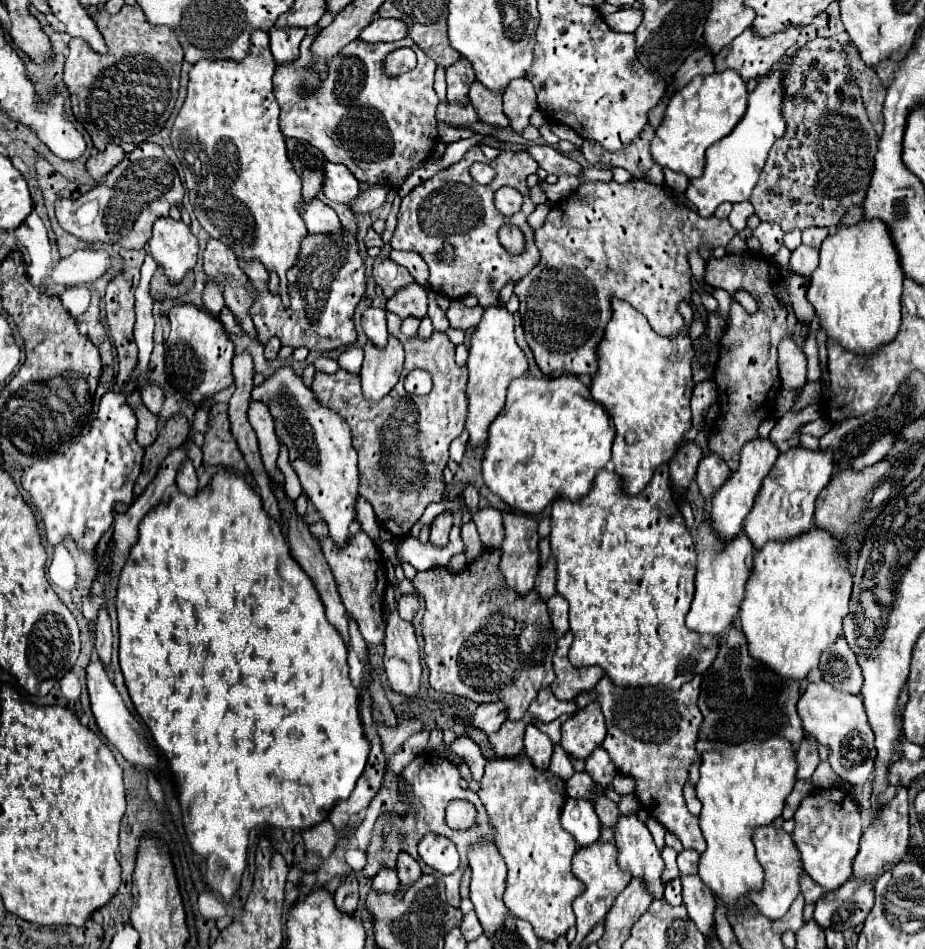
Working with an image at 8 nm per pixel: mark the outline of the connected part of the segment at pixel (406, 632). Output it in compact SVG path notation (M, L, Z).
M392 586L386 588L386 600L384 604L390 608L390 616L388 616L388 624L386 624L386 636L384 636L384 668L386 668L386 676L388 682L392 686L394 692L398 692L404 698L414 700L420 692L420 680L422 680L422 658L420 658L420 646L416 642L416 632L414 626L406 620L402 620L396 612L396 600L394 600L394 590Z

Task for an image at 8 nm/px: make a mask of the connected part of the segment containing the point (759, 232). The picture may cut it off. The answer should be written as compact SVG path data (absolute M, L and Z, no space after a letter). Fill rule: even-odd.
M762 222L754 230L754 236L760 240L760 246L762 246L764 256L774 256L782 248L782 236L784 236L784 232L780 230L778 224Z

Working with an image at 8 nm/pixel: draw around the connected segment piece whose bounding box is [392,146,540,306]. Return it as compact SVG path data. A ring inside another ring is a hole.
M472 146L460 162L450 166L448 170L438 172L434 178L416 186L408 196L402 198L398 226L394 230L392 248L394 250L414 250L418 252L426 264L430 266L428 284L434 292L444 294L452 300L474 294L482 306L494 306L498 302L500 290L508 282L518 282L524 274L528 274L540 258L538 248L534 246L534 230L526 224L528 214L536 210L536 204L530 200L526 178L532 172L538 172L538 162L526 152L500 150L500 156L494 158L496 176L488 186L482 186L472 180L470 166L474 162L488 162L482 154L480 146ZM500 186L512 186L524 196L522 210L514 216L504 216L494 206L494 192ZM502 226L518 226L526 238L526 256L510 254L498 240L498 230ZM444 242L450 242L456 250L456 260L438 262L436 252Z

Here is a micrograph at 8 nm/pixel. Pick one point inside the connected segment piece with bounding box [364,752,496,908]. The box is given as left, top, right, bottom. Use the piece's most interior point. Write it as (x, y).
(435, 781)

